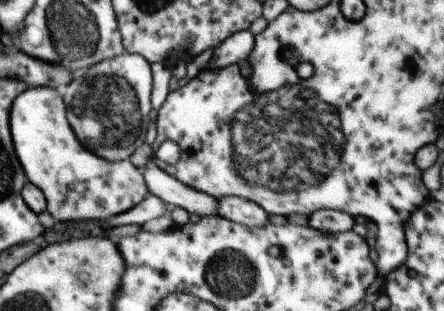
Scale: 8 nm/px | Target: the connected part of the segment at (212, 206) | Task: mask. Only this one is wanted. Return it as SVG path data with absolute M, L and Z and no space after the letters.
M151 158L145 168L146 184L151 194L161 198L163 202L173 207L180 206L191 214L199 216L218 216L217 199L208 194L199 192L186 184L179 182L174 176L167 174L155 158Z

